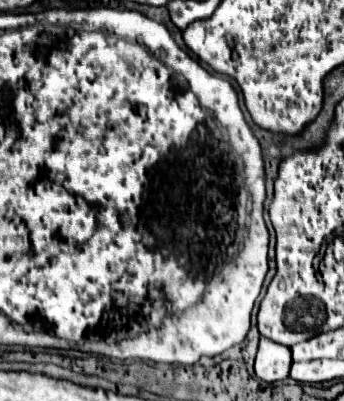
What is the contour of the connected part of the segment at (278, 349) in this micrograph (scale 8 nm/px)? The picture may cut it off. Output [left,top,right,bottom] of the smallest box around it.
[254,338,292,384]

